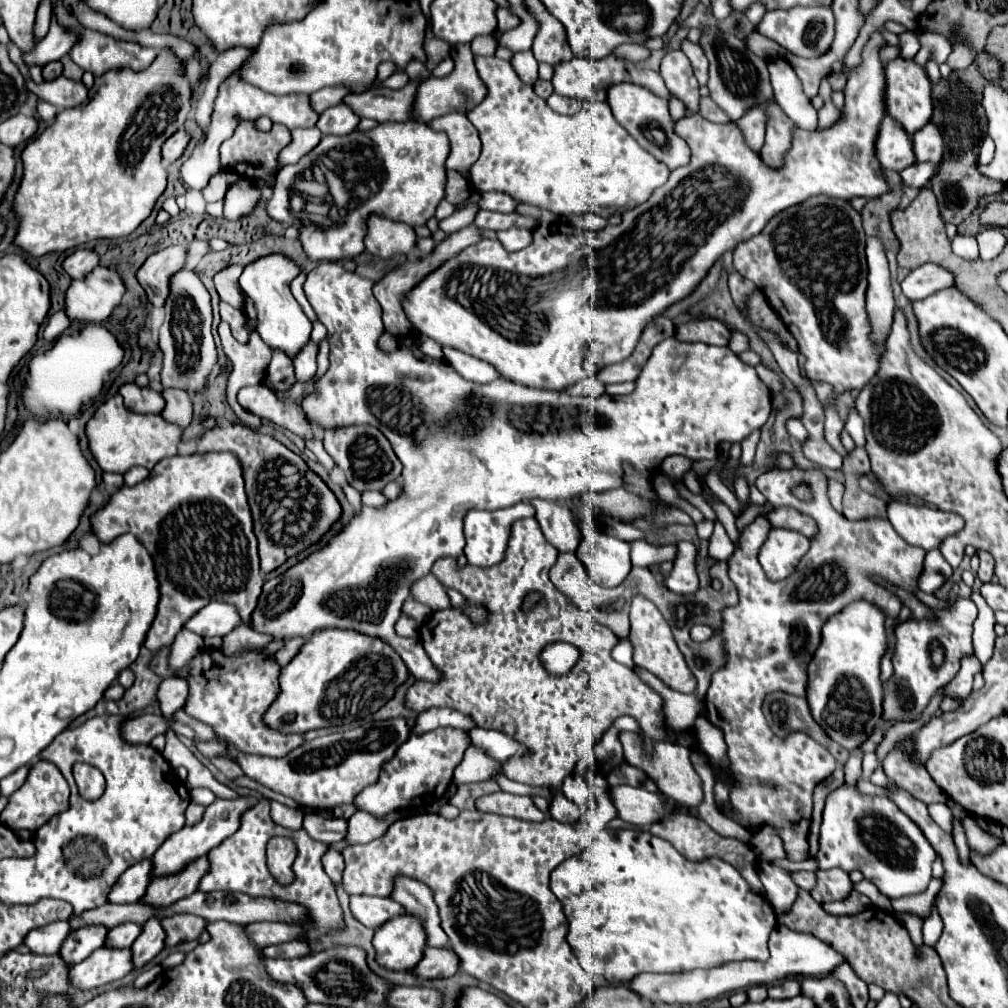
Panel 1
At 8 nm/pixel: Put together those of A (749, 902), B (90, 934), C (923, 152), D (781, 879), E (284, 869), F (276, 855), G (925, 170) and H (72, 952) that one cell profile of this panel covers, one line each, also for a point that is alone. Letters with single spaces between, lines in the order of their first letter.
A
B H
C
D
E F
G

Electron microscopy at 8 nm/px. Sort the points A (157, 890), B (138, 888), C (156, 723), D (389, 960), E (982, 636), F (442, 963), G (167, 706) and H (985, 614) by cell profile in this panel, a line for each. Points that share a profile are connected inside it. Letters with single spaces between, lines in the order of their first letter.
A
B
C
D
E H
F
G

